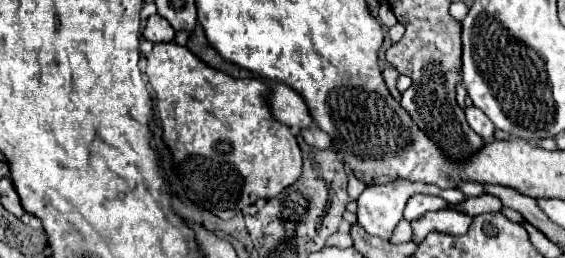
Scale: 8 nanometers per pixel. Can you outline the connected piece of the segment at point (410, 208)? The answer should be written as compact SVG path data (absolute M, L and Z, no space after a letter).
M415 194L415 196L411 196L409 202L407 202L407 208L405 208L405 220L411 222L411 220L423 216L425 212L429 212L429 210L439 210L439 208L443 208L443 206L447 206L447 202L445 202L443 198L439 198L439 196Z

